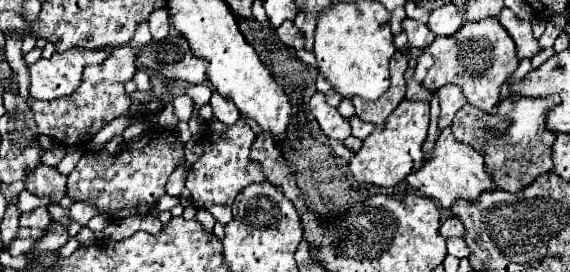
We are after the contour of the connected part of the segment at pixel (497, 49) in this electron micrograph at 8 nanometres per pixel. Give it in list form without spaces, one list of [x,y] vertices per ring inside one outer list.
[[[482,19],[476,23],[464,23],[464,27],[452,35],[452,37],[436,37],[434,43],[424,49],[426,53],[434,55],[434,65],[430,67],[424,87],[430,91],[436,91],[444,85],[458,85],[462,87],[466,99],[470,105],[490,113],[492,107],[498,101],[500,87],[510,79],[510,75],[518,67],[516,47],[512,43],[512,37],[504,27],[498,23],[498,19]]]

